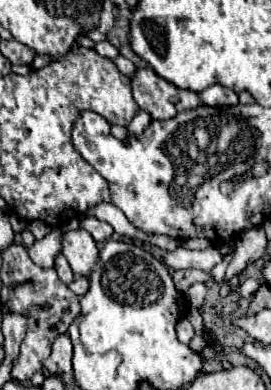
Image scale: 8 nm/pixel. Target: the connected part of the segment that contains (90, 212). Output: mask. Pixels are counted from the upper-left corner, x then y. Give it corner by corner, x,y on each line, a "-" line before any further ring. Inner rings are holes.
99,203
95,207
89,207
85,213
79,215
79,219
83,219
83,217
97,217
101,221
107,221
115,229
115,233
119,233
119,235
125,235
125,237
131,237
131,239
149,241
149,235
145,235
143,231
135,229
127,221
127,217
115,205
111,205
111,203

